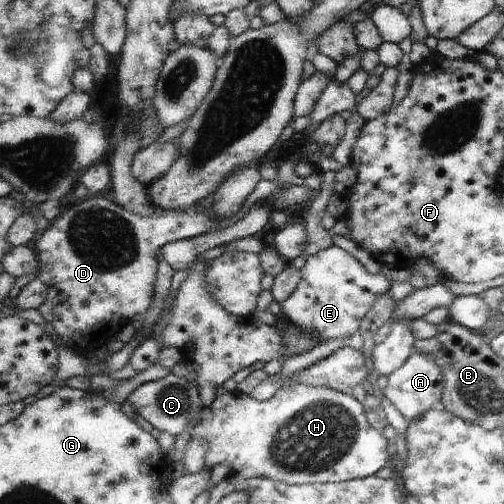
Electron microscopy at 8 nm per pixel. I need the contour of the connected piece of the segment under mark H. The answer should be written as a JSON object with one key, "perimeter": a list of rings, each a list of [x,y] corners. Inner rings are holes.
{"perimeter":[[[225,384],[225,386],[217,390],[215,399],[207,404],[212,409],[213,416],[211,418],[203,418],[192,430],[191,435],[205,441],[204,468],[214,472],[219,466],[226,465],[230,469],[230,474],[225,480],[229,483],[232,482],[232,479],[236,479],[241,483],[255,478],[267,478],[274,482],[283,482],[289,485],[348,482],[352,479],[377,474],[381,468],[387,466],[387,461],[390,460],[389,454],[387,454],[387,440],[369,424],[362,403],[359,400],[355,400],[354,396],[335,391],[334,389],[311,387],[308,385],[290,385],[289,387],[280,387],[269,400],[259,402],[249,395],[240,393],[231,384]]]}

